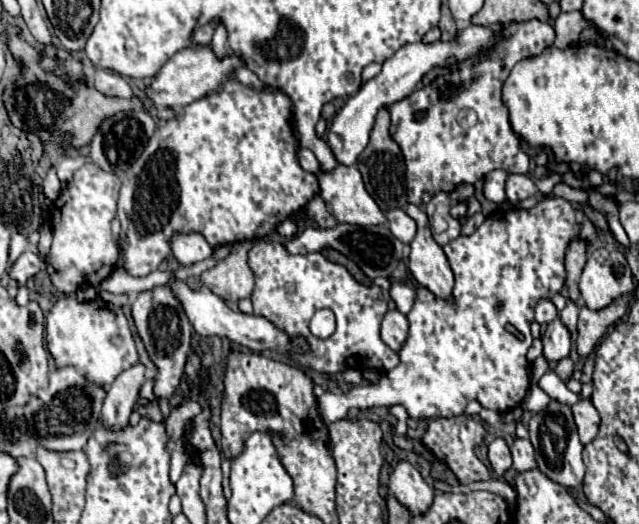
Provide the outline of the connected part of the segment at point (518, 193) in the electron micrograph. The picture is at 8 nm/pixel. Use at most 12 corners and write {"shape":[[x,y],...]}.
{"shape":[[509,175],[511,203],[535,197],[539,191],[527,175]]}

